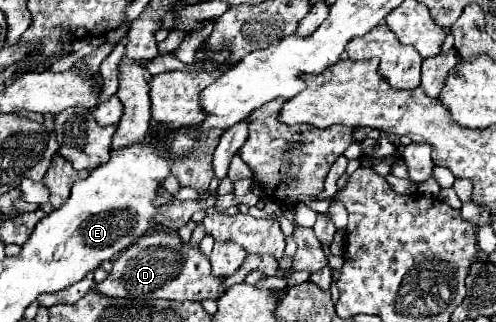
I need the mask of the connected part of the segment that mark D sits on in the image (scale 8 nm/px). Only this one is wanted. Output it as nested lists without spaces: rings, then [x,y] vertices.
[[[153,232],[151,236],[143,236],[143,240],[137,240],[135,246],[127,248],[123,256],[119,256],[113,262],[111,274],[95,284],[95,292],[101,296],[111,298],[141,298],[141,300],[155,300],[155,298],[167,298],[167,300],[203,300],[203,298],[219,298],[223,294],[221,290],[223,278],[211,276],[209,260],[199,252],[197,246],[189,246],[187,242],[181,242],[179,236],[169,232]]]

